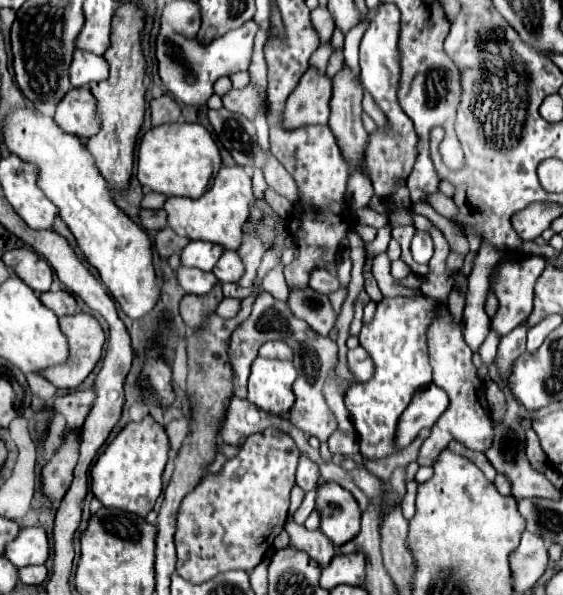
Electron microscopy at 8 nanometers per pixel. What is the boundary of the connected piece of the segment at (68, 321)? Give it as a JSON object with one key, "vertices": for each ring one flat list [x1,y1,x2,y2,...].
{"vertices":[[72,314,72,316,62,316,60,318,60,330,62,334,68,338,68,360,64,364,58,364,58,366,52,366,52,368,46,368,44,372,40,372,40,376,44,376,50,384,54,384,56,388,62,388,62,390,70,390,70,388,78,388,84,378,94,370,96,362,100,360,102,356,102,346,104,346,104,330,100,326,100,322,90,316,90,314]]}

